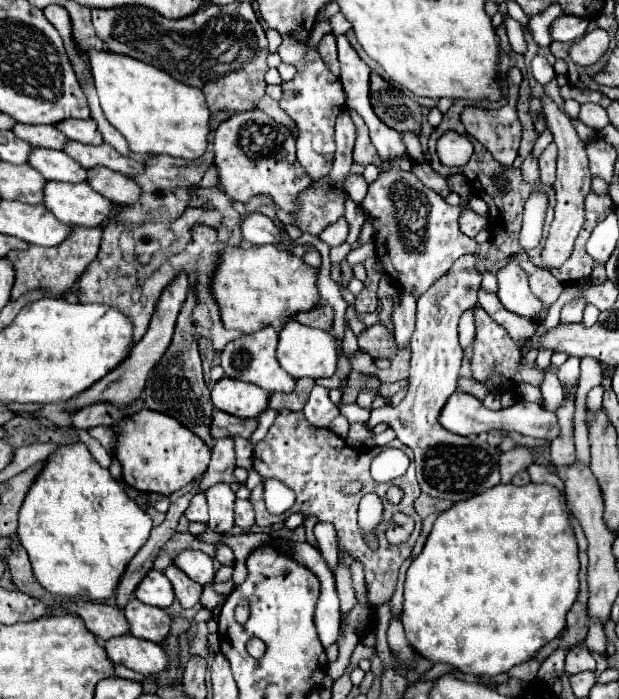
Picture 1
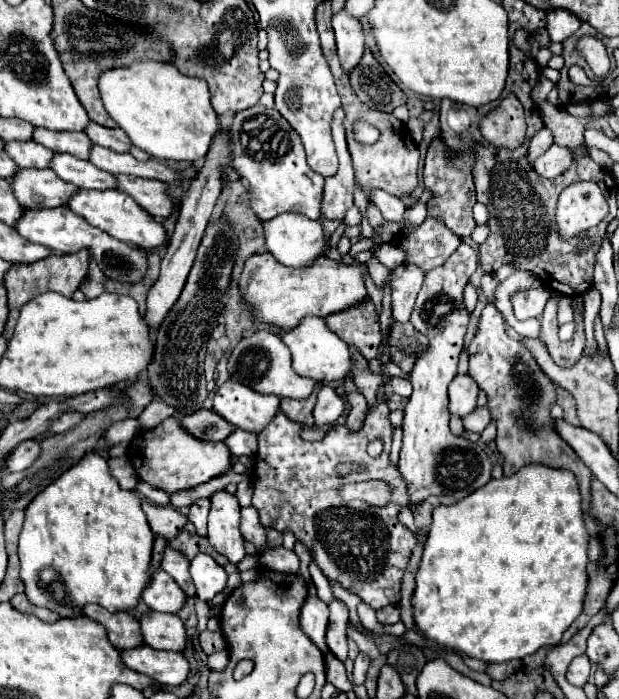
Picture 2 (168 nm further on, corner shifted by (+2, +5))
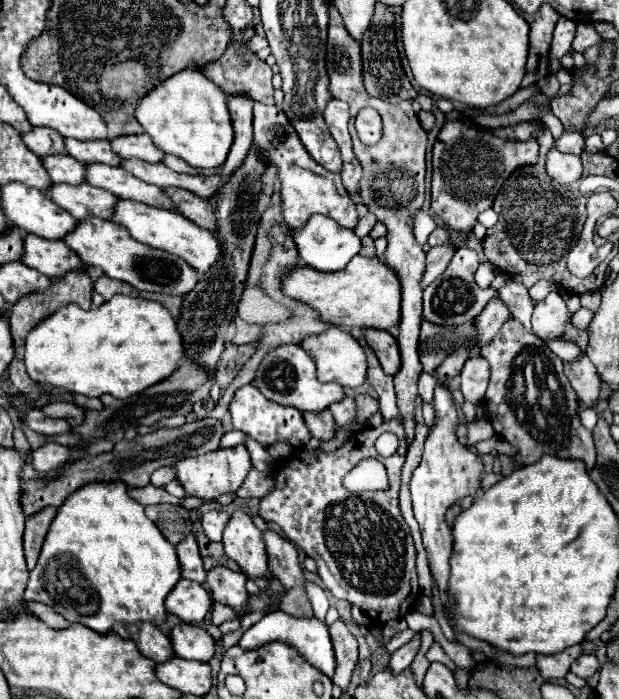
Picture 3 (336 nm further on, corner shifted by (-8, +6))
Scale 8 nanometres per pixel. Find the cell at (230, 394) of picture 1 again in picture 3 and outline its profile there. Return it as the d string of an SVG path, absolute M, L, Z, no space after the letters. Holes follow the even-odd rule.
M244 385L242 389L236 391L236 395L230 403L230 415L232 415L234 429L250 435L252 439L256 439L262 445L274 445L280 441L288 441L294 449L298 449L310 441L310 431L304 425L302 413L296 411L294 407L284 407L284 405L272 403L254 385Z

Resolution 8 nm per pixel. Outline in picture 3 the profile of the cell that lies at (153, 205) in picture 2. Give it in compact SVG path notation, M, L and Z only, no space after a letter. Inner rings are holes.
M170 187L170 189L166 189L166 193L176 203L178 213L182 213L186 219L194 221L198 227L216 231L216 215L214 215L214 207L210 201L200 199L198 195L192 195L190 191L178 189L178 187Z

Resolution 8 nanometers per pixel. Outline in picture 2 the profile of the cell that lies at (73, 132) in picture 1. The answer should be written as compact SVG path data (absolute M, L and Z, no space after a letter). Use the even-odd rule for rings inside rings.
M90 122L84 128L84 132L92 140L92 144L110 148L114 152L128 152L130 150L130 144L132 144L130 138L126 136L126 132L120 130L120 128L106 128L106 126L100 126L100 124Z

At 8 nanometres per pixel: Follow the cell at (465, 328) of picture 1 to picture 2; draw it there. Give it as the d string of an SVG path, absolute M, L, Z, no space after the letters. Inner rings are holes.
M468 284L466 290L464 290L464 308L468 312L472 312L474 306L476 306L476 302L478 302L478 292L476 292L476 288L472 284Z

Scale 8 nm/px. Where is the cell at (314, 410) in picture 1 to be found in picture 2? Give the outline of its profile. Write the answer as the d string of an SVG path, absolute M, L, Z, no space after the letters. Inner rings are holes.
M322 386L322 390L318 392L318 400L314 406L314 424L316 426L324 426L324 424L332 424L338 420L338 416L344 410L344 400L334 392L334 388L330 386Z

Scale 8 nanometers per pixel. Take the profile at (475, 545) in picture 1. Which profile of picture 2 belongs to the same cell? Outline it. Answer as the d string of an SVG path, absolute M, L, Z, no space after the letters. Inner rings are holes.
M530 464L526 468L520 468L518 474L514 476L502 476L500 480L490 480L470 496L462 498L460 502L452 506L438 506L434 510L434 520L428 530L428 538L424 544L424 554L420 568L416 572L416 588L412 594L412 608L414 608L414 622L416 628L430 640L434 640L438 646L448 648L458 652L460 656L476 658L482 662L508 662L516 658L524 658L528 654L534 654L542 646L554 646L560 642L564 630L578 618L582 612L582 600L586 594L586 584L588 584L588 574L586 574L586 564L588 564L588 554L586 554L586 544L588 544L588 530L584 528L582 520L582 506L580 506L580 490L574 474L570 470L554 470L548 466L540 464Z

